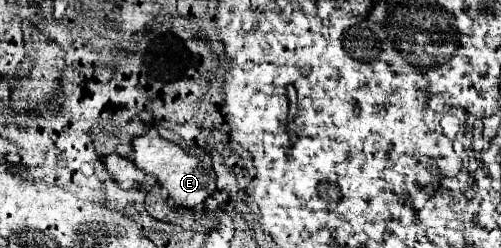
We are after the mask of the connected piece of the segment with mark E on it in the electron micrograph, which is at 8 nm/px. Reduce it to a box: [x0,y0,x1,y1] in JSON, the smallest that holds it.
[132,127,216,209]

